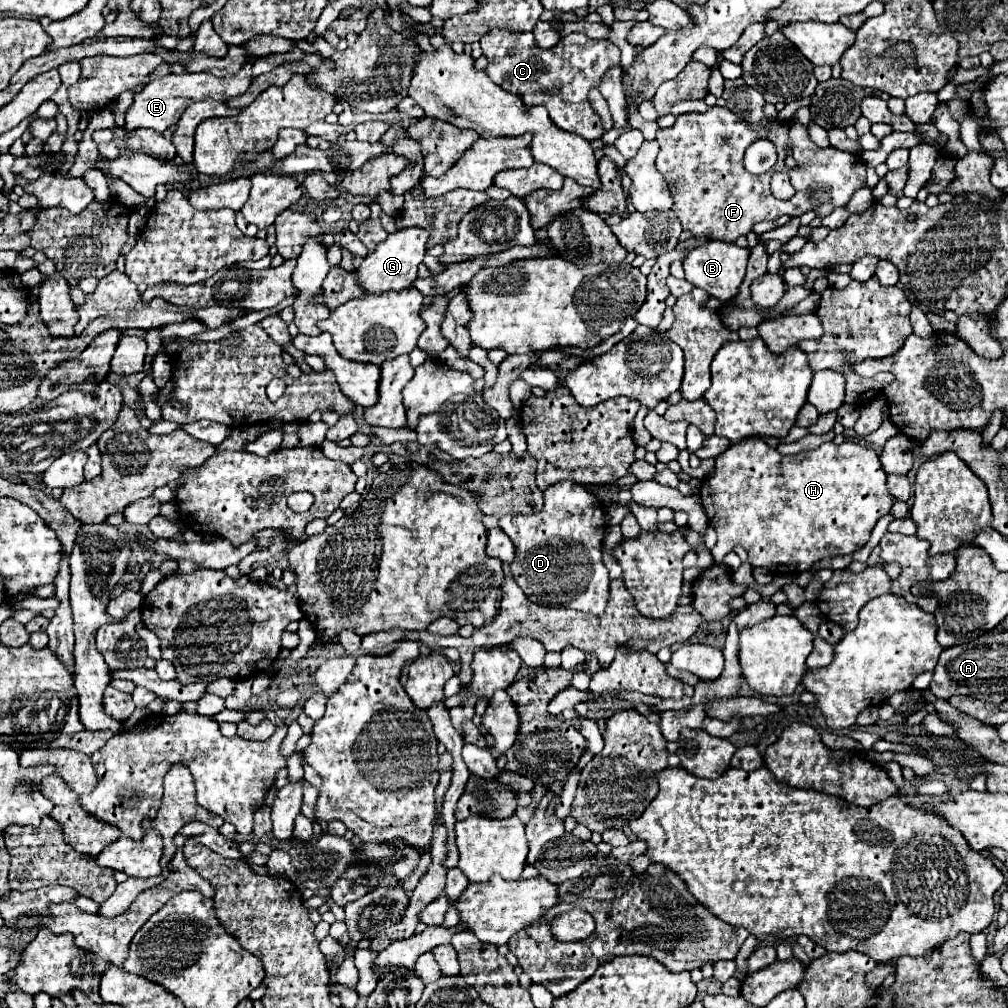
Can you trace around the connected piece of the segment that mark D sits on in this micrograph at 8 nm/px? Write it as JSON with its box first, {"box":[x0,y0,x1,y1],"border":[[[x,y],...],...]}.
{"box":[499,481,609,615],"border":[[[573,481],[547,487],[543,497],[545,505],[535,515],[499,517],[499,527],[515,545],[515,561],[509,565],[511,575],[535,603],[601,615],[609,601],[609,575],[601,559],[605,513],[595,495]]]}

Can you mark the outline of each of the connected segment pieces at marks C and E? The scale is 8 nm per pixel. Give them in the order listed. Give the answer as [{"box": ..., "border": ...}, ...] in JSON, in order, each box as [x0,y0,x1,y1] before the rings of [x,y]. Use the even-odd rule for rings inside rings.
[{"box":[481,29,619,141],"border":[[[493,29],[481,37],[481,49],[489,59],[487,75],[503,87],[507,93],[517,95],[527,107],[543,105],[557,127],[569,133],[577,133],[589,141],[603,135],[601,119],[591,109],[587,99],[589,89],[599,87],[601,75],[619,63],[619,47],[609,39],[589,41],[583,35],[569,35],[553,47],[553,53],[545,53],[535,47],[531,33],[515,33],[505,29]],[[545,89],[559,89],[557,95],[547,95]]]},{"box":[125,67,253,133],"border":[[[243,67],[237,75],[229,75],[225,79],[219,79],[209,73],[183,73],[183,75],[165,75],[159,77],[143,87],[141,93],[133,97],[131,107],[127,109],[125,117],[125,131],[135,131],[135,129],[155,129],[157,133],[165,133],[171,125],[177,125],[181,119],[183,111],[195,103],[195,101],[205,101],[205,99],[215,99],[215,101],[227,101],[231,97],[239,97],[247,91],[251,83],[251,69],[253,67]]]}]

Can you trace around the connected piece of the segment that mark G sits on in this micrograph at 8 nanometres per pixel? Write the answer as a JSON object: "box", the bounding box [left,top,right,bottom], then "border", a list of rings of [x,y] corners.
{"box":[355,227,429,295],"border":[[[411,227],[405,231],[391,233],[383,243],[377,245],[377,249],[373,253],[369,253],[365,257],[361,267],[355,269],[359,287],[369,295],[383,295],[385,289],[395,289],[395,291],[409,289],[413,285],[413,281],[417,279],[415,269],[425,257],[427,239],[429,239],[429,231],[425,231],[421,227]]]}

